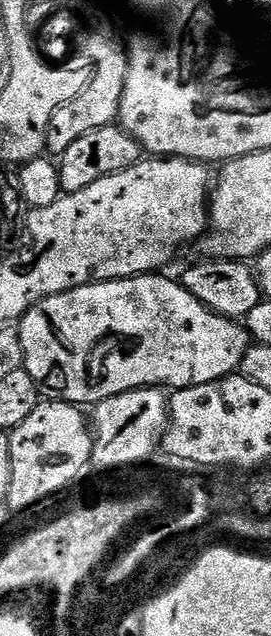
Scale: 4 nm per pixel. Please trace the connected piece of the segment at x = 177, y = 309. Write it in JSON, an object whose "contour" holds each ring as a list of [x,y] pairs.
{"contour":[[[167,274],[86,284],[45,298],[23,315],[17,324],[21,350],[24,351],[23,367],[46,399],[94,406],[138,388],[178,390],[201,386],[240,371],[240,364],[249,349],[246,327],[210,312],[183,288],[178,279],[170,280],[163,275]]]}

